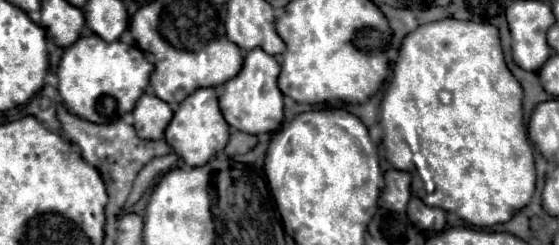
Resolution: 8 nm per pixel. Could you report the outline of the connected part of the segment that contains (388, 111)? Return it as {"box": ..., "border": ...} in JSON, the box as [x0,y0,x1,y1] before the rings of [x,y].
{"box":[380,17,536,227],"border":[[[452,17],[420,25],[418,29],[414,29],[412,33],[408,33],[404,37],[402,47],[400,47],[400,55],[398,55],[392,71],[394,71],[394,76],[388,85],[388,91],[386,91],[384,99],[382,99],[382,103],[380,103],[380,125],[384,129],[382,145],[385,150],[386,159],[392,163],[392,167],[396,167],[400,171],[408,171],[412,175],[412,195],[414,197],[422,199],[430,207],[442,207],[444,211],[452,211],[460,219],[464,219],[466,223],[476,225],[476,227],[492,227],[492,225],[498,225],[498,223],[506,223],[506,221],[512,219],[512,215],[516,211],[520,211],[524,205],[530,203],[532,193],[534,193],[536,173],[534,173],[532,145],[528,141],[528,133],[526,133],[526,127],[524,127],[522,87],[514,79],[514,75],[510,73],[510,69],[504,63],[498,29],[494,25],[474,23],[474,21],[458,21],[458,19],[452,19]]]}

